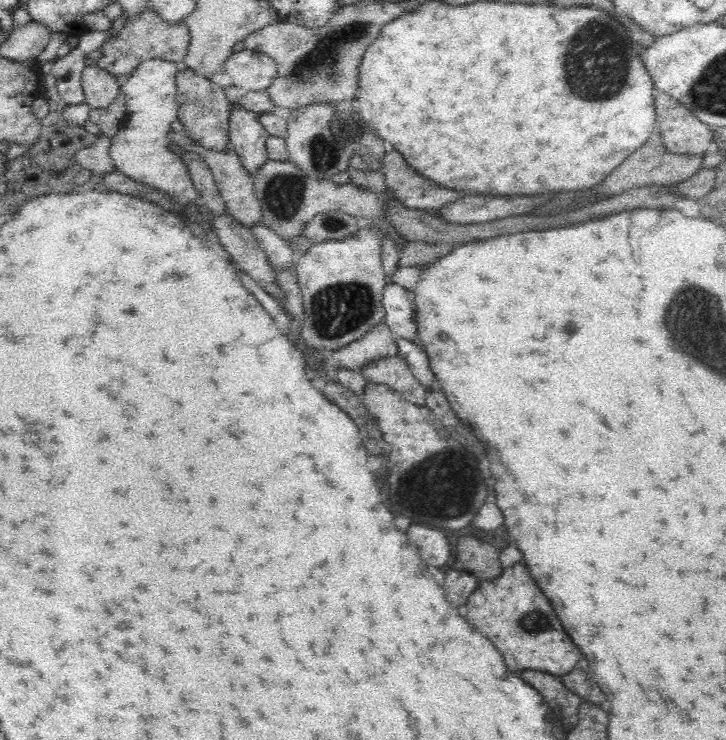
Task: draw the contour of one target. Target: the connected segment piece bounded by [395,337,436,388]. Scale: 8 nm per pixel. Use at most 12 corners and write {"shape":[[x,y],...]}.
{"shape":[[395,338],[398,357],[426,387],[436,385],[427,352],[412,340]]}

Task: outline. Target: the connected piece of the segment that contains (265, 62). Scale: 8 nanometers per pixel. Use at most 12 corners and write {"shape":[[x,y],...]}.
{"shape":[[244,49],[224,62],[234,85],[264,91],[276,78],[276,61]]}

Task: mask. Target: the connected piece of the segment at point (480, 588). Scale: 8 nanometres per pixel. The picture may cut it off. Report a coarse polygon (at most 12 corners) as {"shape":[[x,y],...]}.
{"shape":[[526,566],[478,579],[466,618],[512,672],[572,672],[580,650]]}

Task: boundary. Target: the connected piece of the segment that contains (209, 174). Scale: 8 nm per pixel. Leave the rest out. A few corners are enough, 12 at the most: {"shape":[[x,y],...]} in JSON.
{"shape":[[190,150],[184,161],[196,187],[197,201],[214,215],[226,211],[213,172],[204,158]]}

